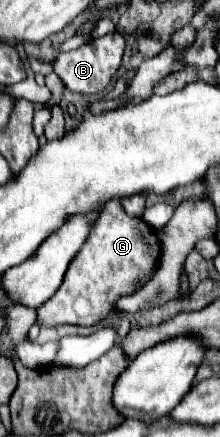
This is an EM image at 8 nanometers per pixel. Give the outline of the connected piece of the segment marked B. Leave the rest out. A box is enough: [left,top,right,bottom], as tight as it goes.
[53,32,125,94]

